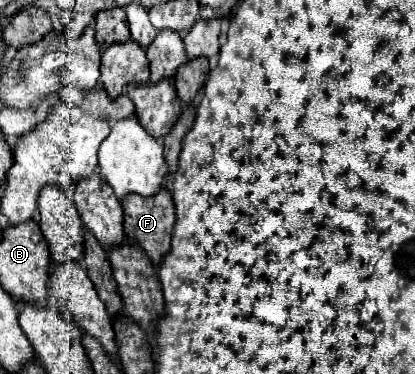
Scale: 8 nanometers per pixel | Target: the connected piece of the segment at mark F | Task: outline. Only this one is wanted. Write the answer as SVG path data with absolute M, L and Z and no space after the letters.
M160 188L160 192L156 196L128 196L128 200L122 200L122 208L124 208L124 232L128 236L128 240L134 244L140 244L146 254L150 256L150 260L154 262L154 266L160 264L162 256L168 252L170 248L170 236L172 236L172 228L174 228L174 202L170 196L168 188Z

